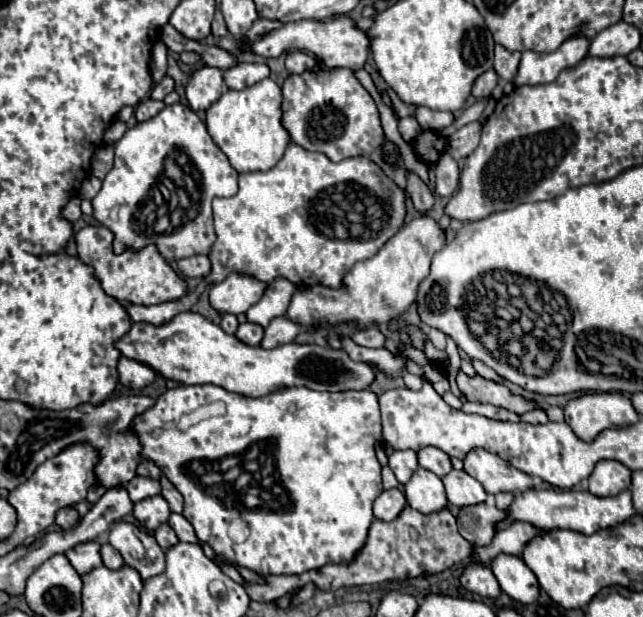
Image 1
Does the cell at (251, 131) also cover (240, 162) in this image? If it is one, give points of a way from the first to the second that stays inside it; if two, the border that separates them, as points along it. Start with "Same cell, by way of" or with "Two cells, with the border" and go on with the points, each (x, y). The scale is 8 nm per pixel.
Same cell, by way of (233, 153)

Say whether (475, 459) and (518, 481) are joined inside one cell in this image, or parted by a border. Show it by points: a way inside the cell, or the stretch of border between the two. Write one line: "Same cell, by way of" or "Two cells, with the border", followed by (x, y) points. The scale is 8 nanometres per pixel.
Same cell, by way of (483, 466), (494, 471), (508, 481)

